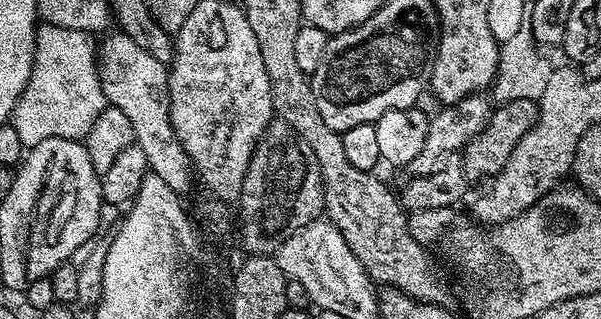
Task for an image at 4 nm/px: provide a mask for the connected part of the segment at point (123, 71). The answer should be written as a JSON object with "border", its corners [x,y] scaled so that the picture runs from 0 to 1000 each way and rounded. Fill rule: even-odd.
{"border":[[[181,107],[181,122],[163,147],[165,235],[178,320],[210,354],[216,395],[223,404],[225,458],[233,461],[236,480],[243,480],[248,539],[270,555],[270,567],[276,567],[283,592],[306,605],[323,574],[323,539],[319,508],[303,467],[283,379],[280,210],[263,191],[263,179],[236,154],[236,141],[216,129],[213,110],[191,107]]]}

